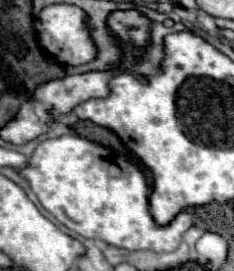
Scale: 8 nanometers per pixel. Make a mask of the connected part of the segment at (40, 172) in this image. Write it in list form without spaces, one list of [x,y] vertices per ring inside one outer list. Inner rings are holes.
[[[77,133],[41,141],[29,157],[29,167],[23,167],[19,175],[29,181],[39,203],[67,229],[119,249],[171,253],[179,247],[183,233],[193,225],[193,215],[185,211],[177,219],[177,225],[157,227],[149,213],[149,185],[143,171],[127,157],[119,157],[109,147]],[[117,169],[121,169],[119,177],[113,175]]]

